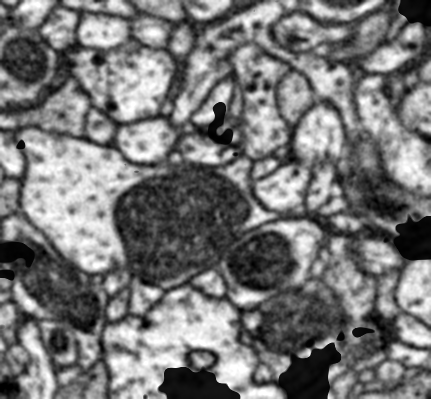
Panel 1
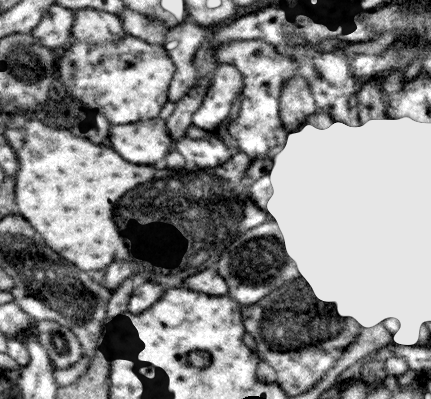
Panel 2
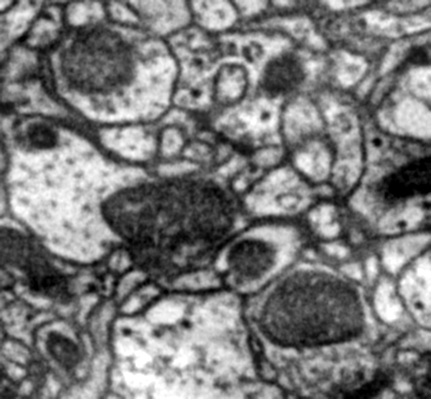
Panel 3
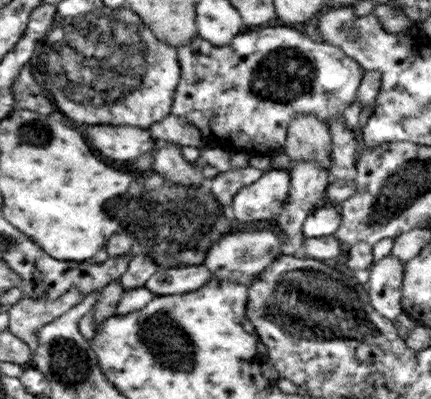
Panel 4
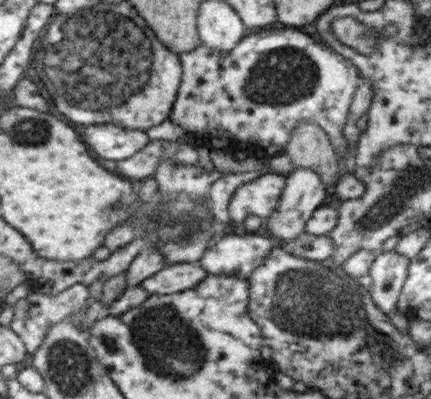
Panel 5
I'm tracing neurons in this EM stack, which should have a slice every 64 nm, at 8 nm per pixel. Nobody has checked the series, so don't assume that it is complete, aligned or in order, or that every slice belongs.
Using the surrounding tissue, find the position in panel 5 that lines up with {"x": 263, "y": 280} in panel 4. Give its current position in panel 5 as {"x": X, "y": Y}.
{"x": 263, "y": 280}

